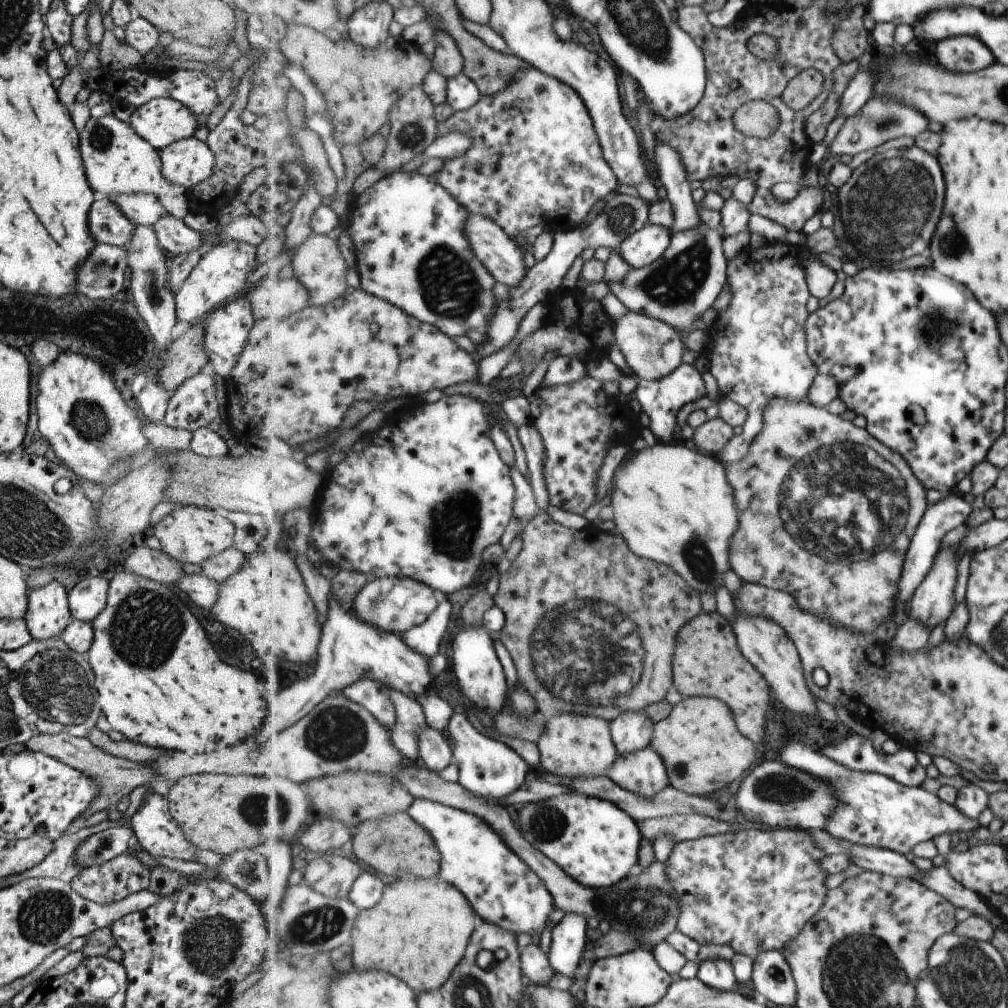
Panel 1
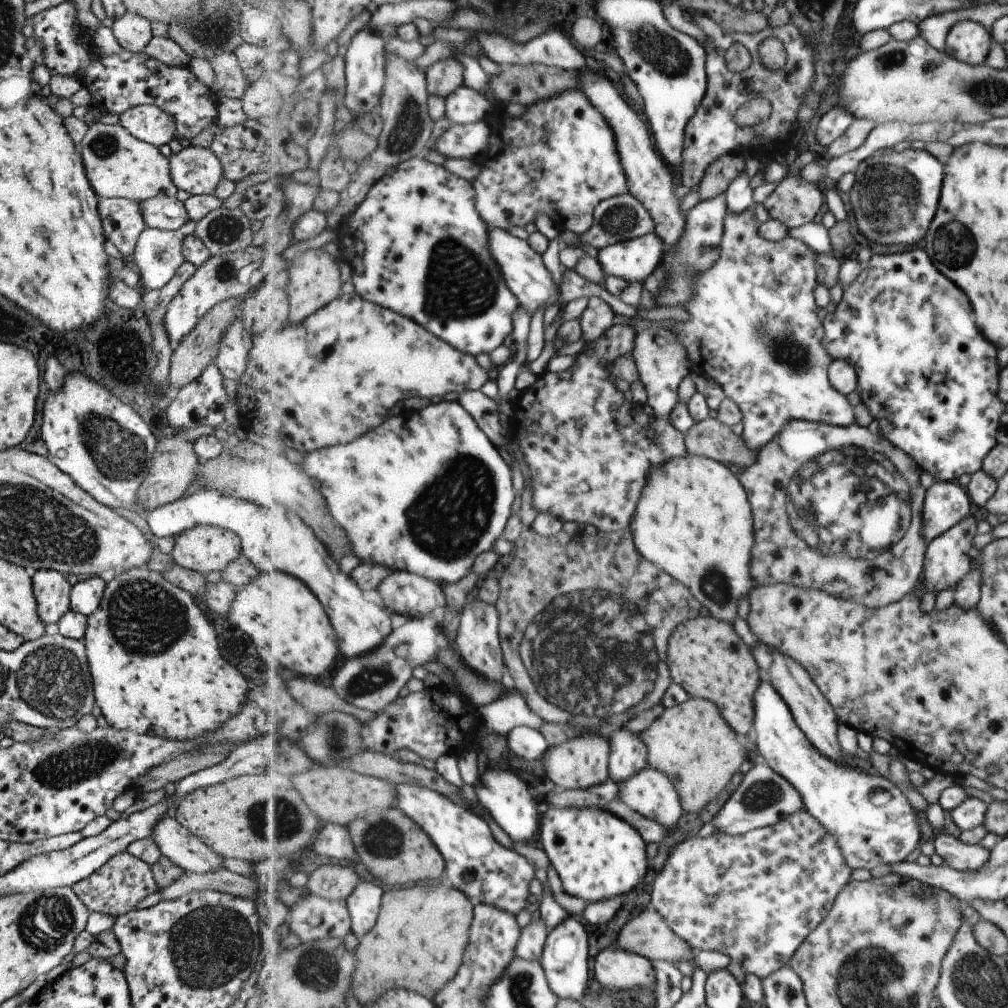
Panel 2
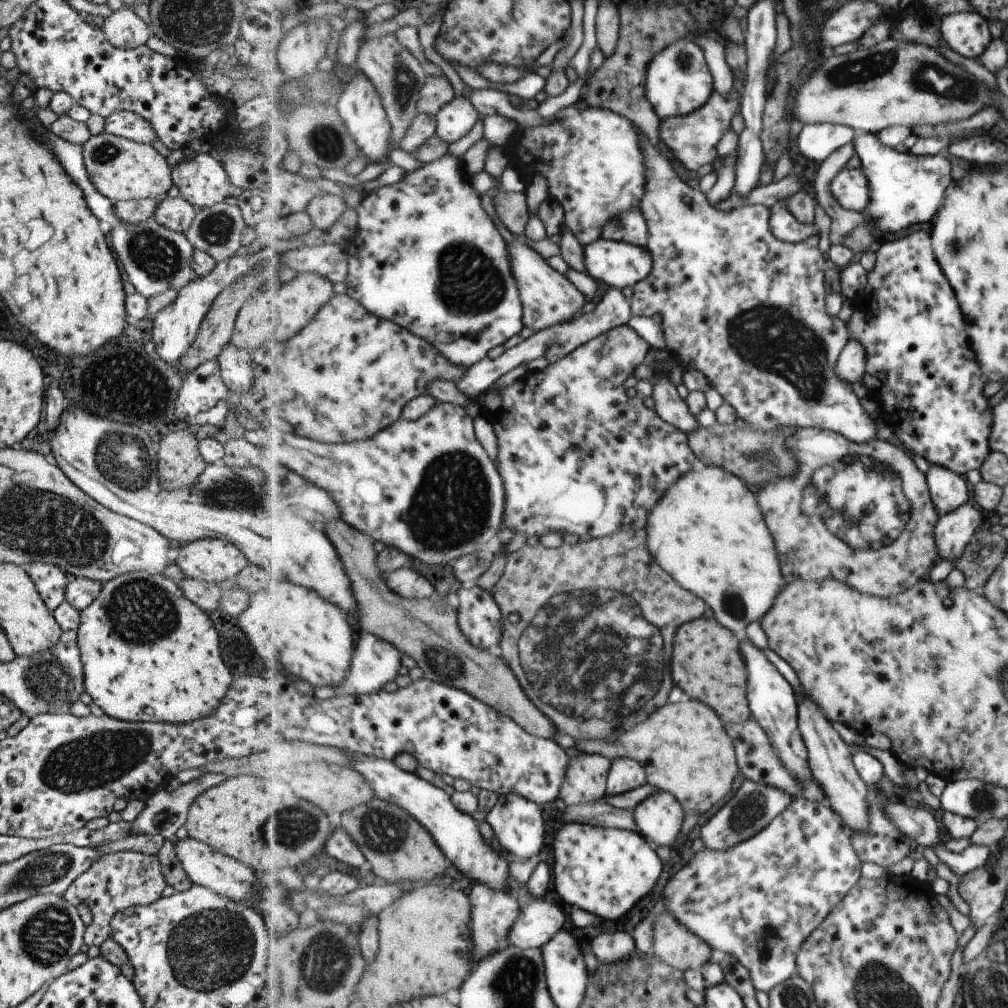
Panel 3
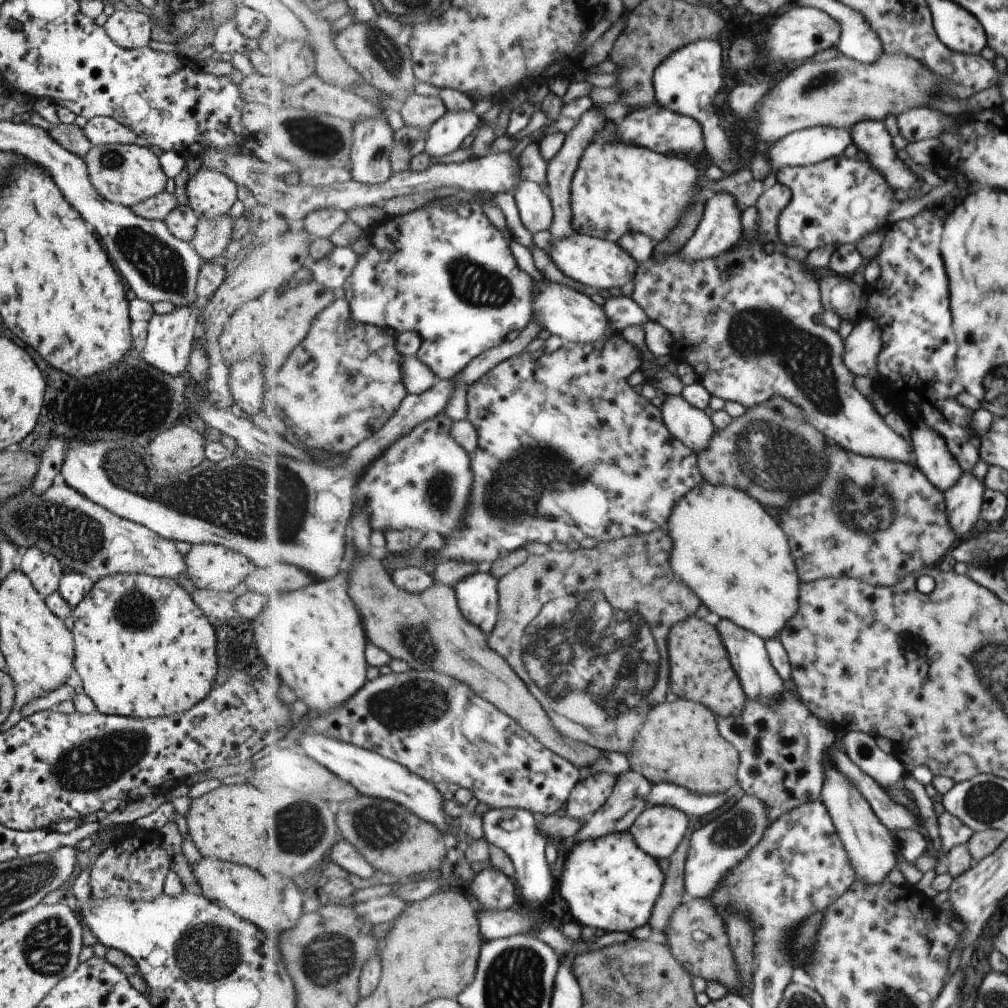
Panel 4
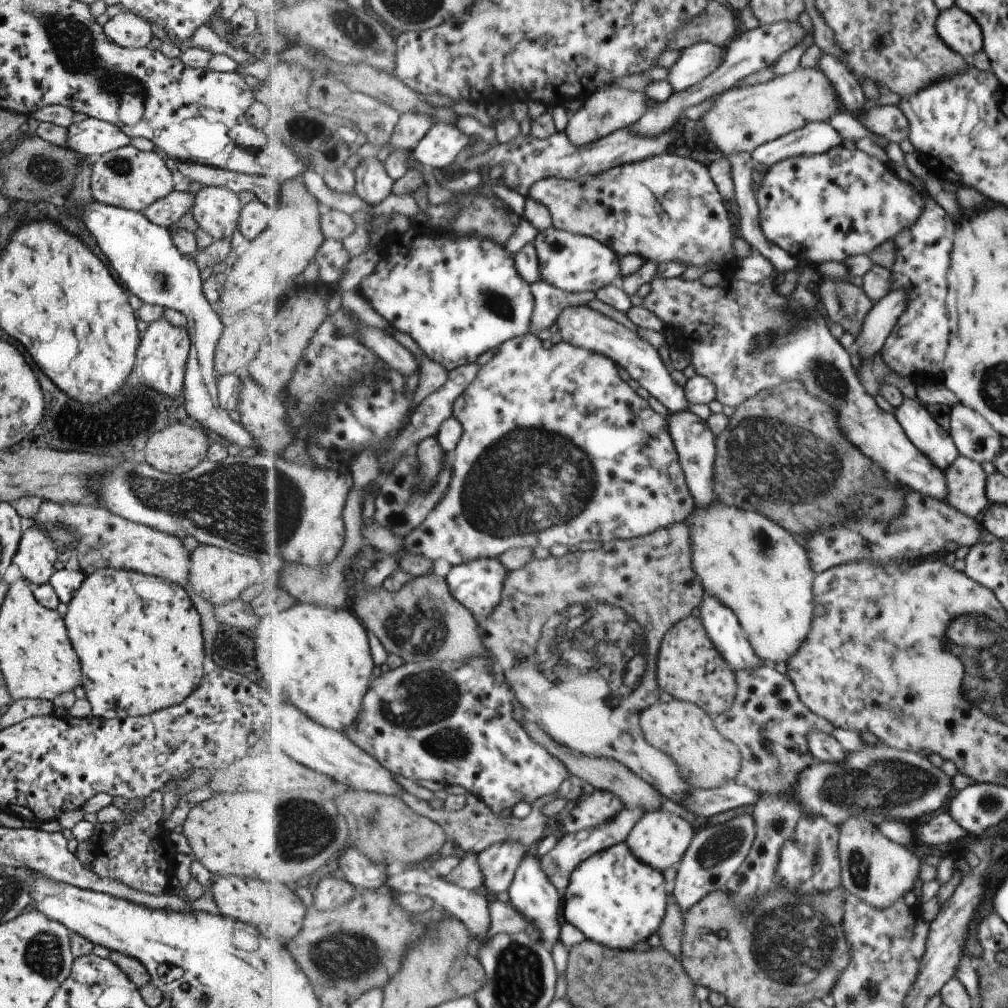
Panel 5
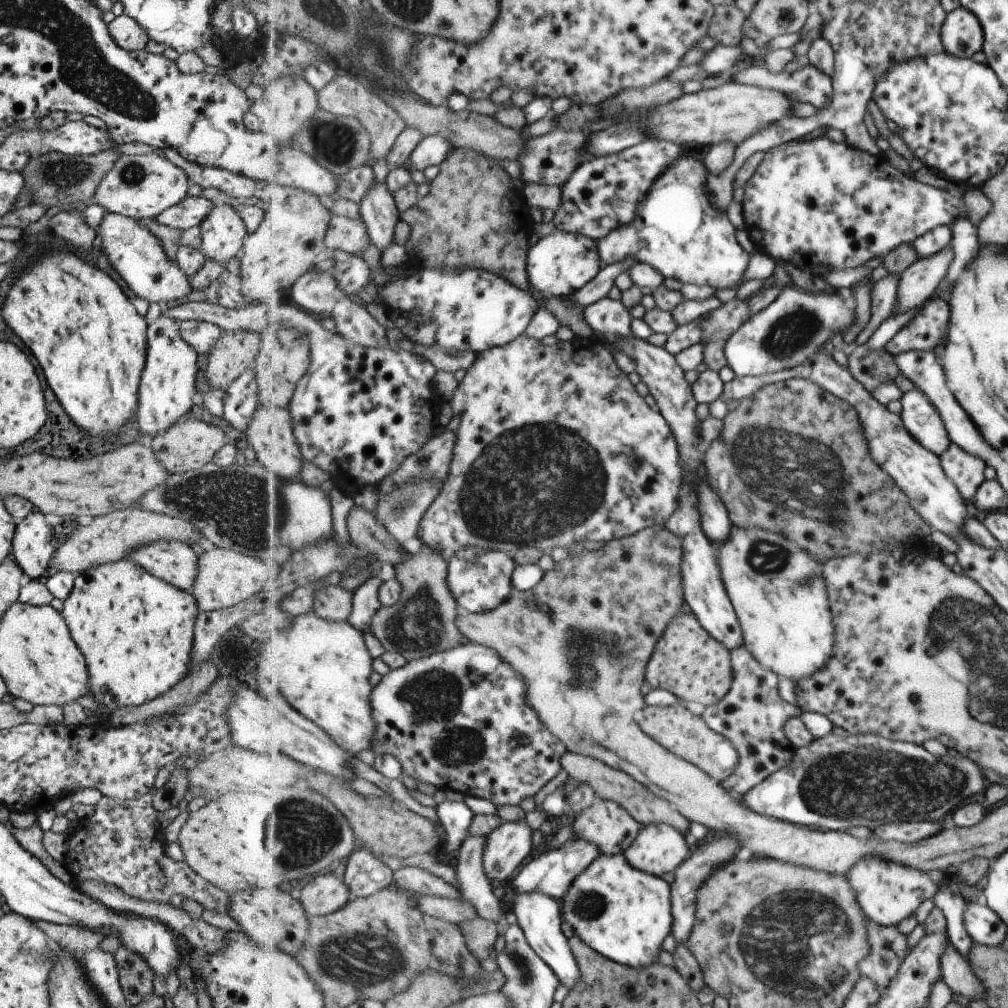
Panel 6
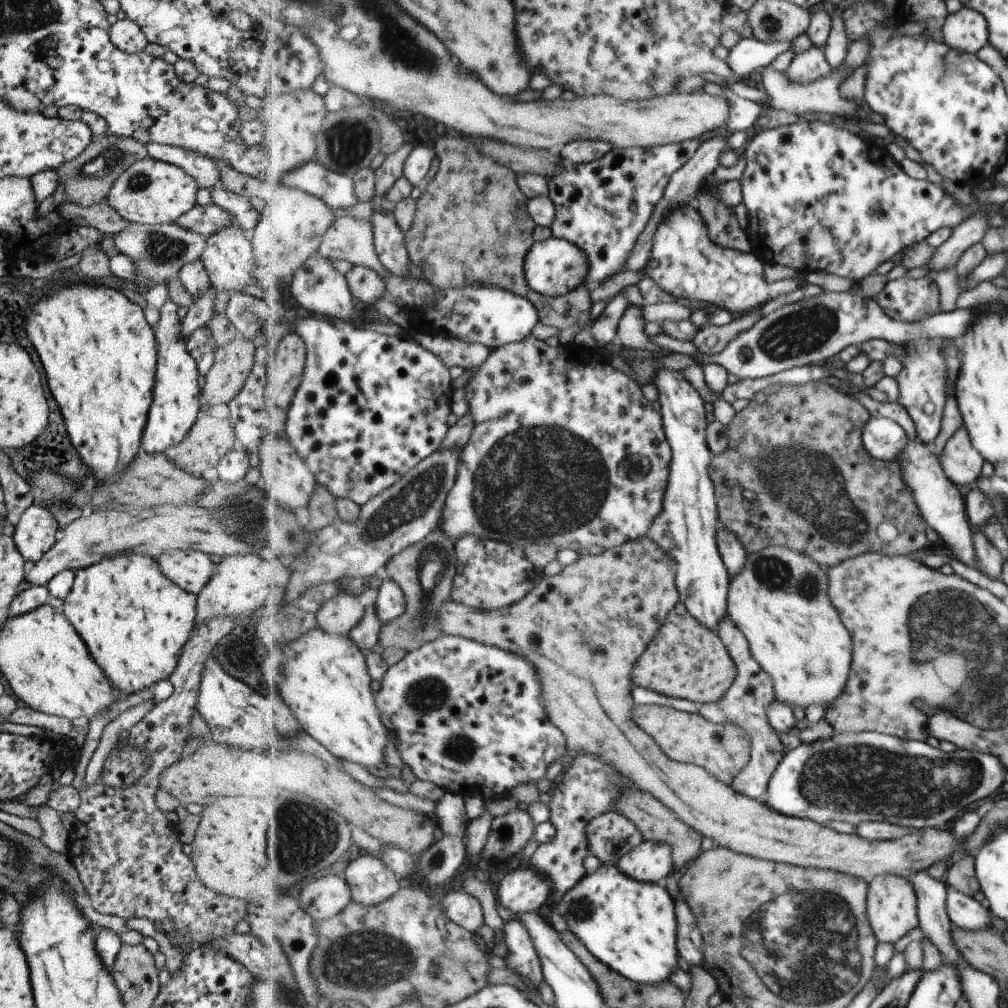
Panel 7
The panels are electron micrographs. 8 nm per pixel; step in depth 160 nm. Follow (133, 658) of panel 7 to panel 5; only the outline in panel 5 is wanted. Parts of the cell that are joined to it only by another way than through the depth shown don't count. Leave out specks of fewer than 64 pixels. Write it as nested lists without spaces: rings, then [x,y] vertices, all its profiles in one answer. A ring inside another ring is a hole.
[[[102,568],[88,574],[83,579],[81,586],[77,589],[71,600],[66,604],[67,612],[65,614],[64,625],[67,631],[67,636],[75,654],[77,654],[80,662],[81,684],[84,690],[85,698],[89,703],[91,714],[100,719],[119,719],[125,717],[136,717],[137,715],[146,715],[155,711],[178,705],[183,702],[187,696],[193,692],[202,682],[204,675],[204,662],[207,658],[203,653],[203,636],[199,627],[199,616],[189,599],[184,587],[180,587],[175,583],[163,580],[153,575],[144,575],[137,571]]]

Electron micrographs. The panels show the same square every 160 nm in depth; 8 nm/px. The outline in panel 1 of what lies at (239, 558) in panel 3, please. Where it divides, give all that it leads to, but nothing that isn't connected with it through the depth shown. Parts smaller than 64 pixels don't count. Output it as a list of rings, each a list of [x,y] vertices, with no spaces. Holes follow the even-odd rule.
[[[176,505],[148,530],[155,536],[160,549],[178,563],[199,564],[211,555],[224,551],[234,544],[233,525],[221,512],[193,505]]]

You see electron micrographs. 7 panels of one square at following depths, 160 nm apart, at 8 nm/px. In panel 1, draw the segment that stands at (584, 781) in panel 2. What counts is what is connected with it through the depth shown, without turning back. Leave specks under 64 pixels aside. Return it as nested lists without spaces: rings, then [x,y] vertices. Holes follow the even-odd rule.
[[[565,713],[544,720],[544,731],[537,746],[540,750],[540,769],[561,777],[594,777],[605,775],[617,760],[618,746],[615,744],[610,722],[603,717],[581,713]]]

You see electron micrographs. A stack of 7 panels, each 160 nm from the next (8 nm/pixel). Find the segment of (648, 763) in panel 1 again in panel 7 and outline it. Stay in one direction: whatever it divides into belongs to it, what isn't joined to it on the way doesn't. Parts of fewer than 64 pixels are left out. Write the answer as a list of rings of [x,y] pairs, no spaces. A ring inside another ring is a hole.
[[[653,839],[644,840],[617,865],[631,878],[648,883],[663,883],[664,878],[676,871],[673,847],[665,841]]]

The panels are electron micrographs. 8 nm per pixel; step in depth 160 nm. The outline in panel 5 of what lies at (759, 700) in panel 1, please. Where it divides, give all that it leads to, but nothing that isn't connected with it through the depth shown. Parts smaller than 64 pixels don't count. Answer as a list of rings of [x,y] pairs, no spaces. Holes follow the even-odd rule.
[[[700,616],[684,618],[667,632],[658,658],[658,681],[661,691],[698,704],[713,718],[731,710],[738,696],[736,671],[711,640]]]

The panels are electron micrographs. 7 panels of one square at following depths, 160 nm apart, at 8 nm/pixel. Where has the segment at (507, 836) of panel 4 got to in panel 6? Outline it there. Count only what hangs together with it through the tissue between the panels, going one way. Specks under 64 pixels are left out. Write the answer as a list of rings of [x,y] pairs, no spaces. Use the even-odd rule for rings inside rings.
[[[543,892],[516,894],[514,914],[518,920],[517,924],[526,932],[526,938],[531,947],[553,968],[561,984],[567,986],[569,992],[573,992],[575,986],[579,986],[579,982],[583,980],[583,974],[571,949],[570,939],[563,932],[564,918],[561,900],[555,900]]]

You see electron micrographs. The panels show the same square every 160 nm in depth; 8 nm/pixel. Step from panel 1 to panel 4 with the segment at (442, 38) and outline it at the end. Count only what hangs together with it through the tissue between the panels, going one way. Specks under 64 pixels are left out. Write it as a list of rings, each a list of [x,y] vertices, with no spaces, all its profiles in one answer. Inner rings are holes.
[[[416,93],[406,98],[398,110],[405,124],[428,129],[447,112],[440,97]]]

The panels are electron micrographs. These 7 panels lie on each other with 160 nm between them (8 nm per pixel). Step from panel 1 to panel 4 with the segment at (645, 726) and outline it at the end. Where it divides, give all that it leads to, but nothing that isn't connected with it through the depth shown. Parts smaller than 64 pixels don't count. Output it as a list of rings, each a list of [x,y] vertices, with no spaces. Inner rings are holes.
[[[630,768],[628,771],[620,773],[617,778],[618,781],[609,801],[587,820],[586,825],[575,839],[565,841],[567,845],[570,845],[570,843],[574,845],[577,841],[601,838],[606,834],[627,832],[634,825],[635,819],[649,807],[646,798],[648,792],[651,792],[653,783],[646,776]]]

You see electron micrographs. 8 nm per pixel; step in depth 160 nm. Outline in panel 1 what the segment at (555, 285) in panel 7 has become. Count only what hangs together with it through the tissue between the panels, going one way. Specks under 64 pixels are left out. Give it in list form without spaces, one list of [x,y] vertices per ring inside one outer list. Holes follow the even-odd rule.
[[[647,223],[624,240],[619,248],[632,268],[640,269],[661,259],[670,248],[672,238],[673,232],[669,227]]]

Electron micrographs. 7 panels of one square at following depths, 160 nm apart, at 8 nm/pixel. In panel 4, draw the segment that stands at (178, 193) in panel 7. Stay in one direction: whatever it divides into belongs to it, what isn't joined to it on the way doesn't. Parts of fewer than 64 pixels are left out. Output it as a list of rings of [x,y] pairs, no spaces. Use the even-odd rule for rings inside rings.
[[[106,144],[93,145],[84,154],[88,181],[95,190],[112,203],[131,208],[134,204],[160,193],[167,177],[161,170],[158,152],[149,146]]]

